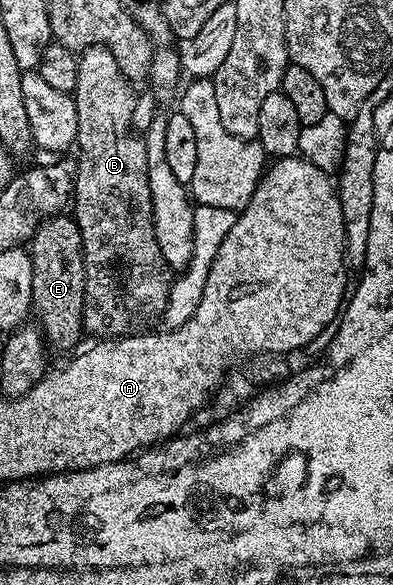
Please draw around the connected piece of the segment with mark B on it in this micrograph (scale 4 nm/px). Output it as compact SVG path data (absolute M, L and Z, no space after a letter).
M96 47L85 49L78 54L79 70L77 71L77 87L74 91L75 106L77 107L77 149L83 152L81 160L78 162L78 173L75 177L75 190L73 196L73 216L77 227L81 231L81 243L83 244L83 266L85 267L85 291L83 292L83 332L95 339L114 339L130 334L133 327L142 317L157 318L164 312L167 301L170 299L170 289L173 282L173 270L167 265L165 258L161 255L161 249L157 245L157 237L154 234L153 199L150 198L149 191L149 170L146 162L146 143L143 139L130 141L127 132L132 132L133 111L137 100L136 86L121 71L115 56L106 47Z

